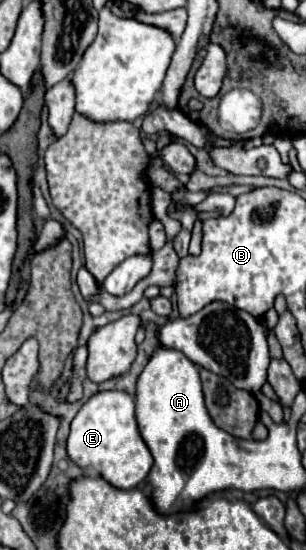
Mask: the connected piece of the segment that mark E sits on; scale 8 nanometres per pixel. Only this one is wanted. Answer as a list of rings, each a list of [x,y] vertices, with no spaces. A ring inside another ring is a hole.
[[[119,390],[97,392],[91,396],[71,422],[67,454],[81,468],[95,466],[95,472],[115,488],[129,490],[143,482],[153,466],[153,456],[139,434],[133,396]]]

